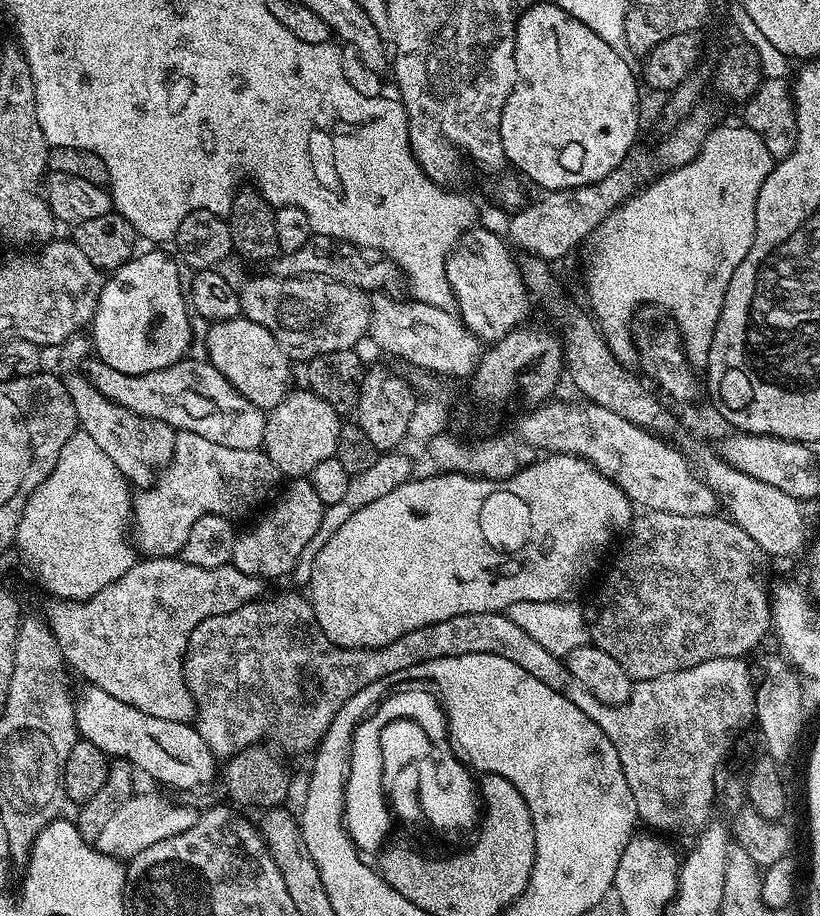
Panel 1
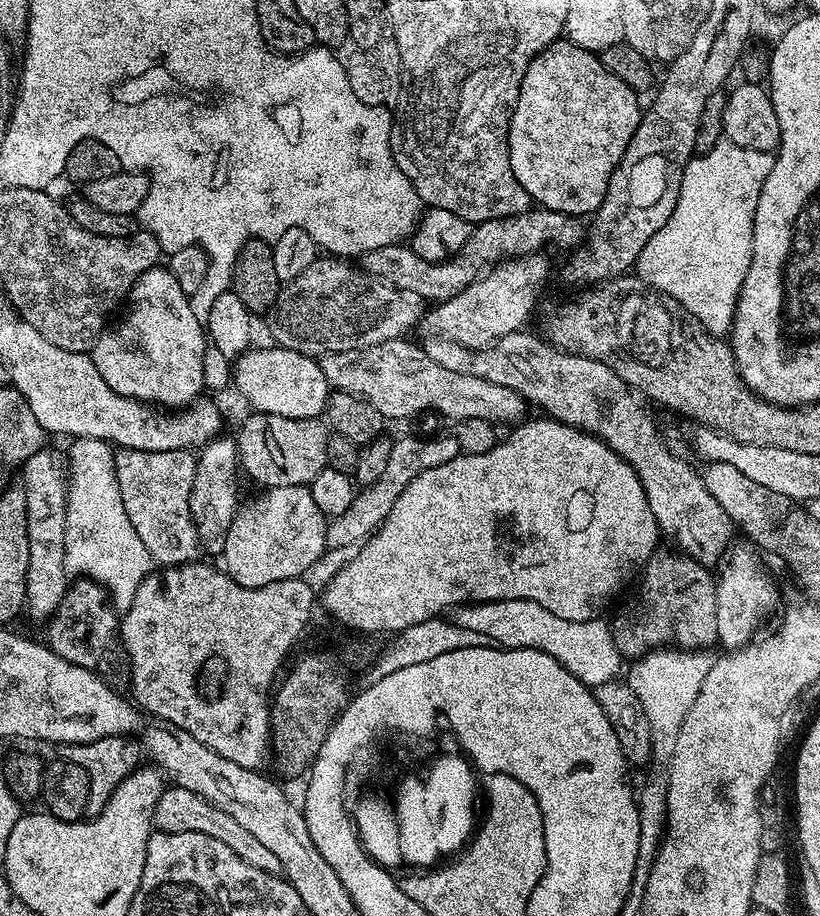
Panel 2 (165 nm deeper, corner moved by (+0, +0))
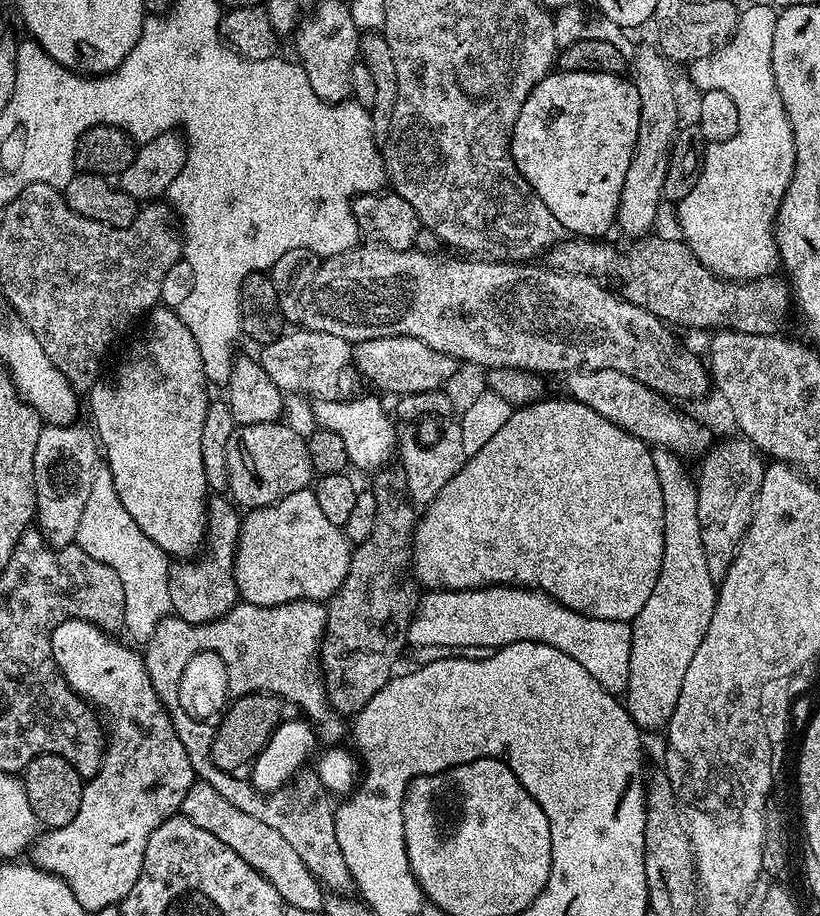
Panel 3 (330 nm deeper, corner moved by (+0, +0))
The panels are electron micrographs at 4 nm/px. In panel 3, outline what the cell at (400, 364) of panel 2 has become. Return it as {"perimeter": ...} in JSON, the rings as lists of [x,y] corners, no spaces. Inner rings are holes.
{"perimeter":[[[303,326],[297,328],[297,332],[285,331],[277,340],[259,349],[260,365],[264,367],[266,374],[270,374],[274,386],[278,386],[285,394],[306,392],[321,400],[351,397],[353,345],[342,338],[334,338],[334,334],[322,334]]]}

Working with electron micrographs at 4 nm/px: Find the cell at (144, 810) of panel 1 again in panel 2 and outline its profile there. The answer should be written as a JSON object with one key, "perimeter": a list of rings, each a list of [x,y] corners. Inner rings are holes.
{"perimeter":[[[175,786],[165,787],[162,798],[158,800],[154,824],[159,831],[170,834],[186,834],[187,832],[210,834],[210,838],[218,838],[218,842],[230,846],[230,850],[234,850],[234,854],[238,854],[244,862],[250,862],[258,870],[280,872],[278,858],[271,850],[262,846],[262,842],[258,842],[258,838],[254,838],[254,834],[248,833],[235,818],[230,818],[230,814],[226,814],[226,810],[218,810],[218,806],[206,802],[206,798],[194,794],[194,790]]]}

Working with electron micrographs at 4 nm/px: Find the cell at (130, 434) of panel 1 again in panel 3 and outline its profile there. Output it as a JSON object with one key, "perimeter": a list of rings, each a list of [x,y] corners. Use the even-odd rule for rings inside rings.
{"perimeter":[[[212,494],[209,495],[207,501],[206,550],[201,551],[195,558],[173,563],[168,570],[172,612],[191,624],[214,622],[228,615],[229,610],[238,603],[234,558],[240,537],[242,516],[237,505],[227,495]]]}

